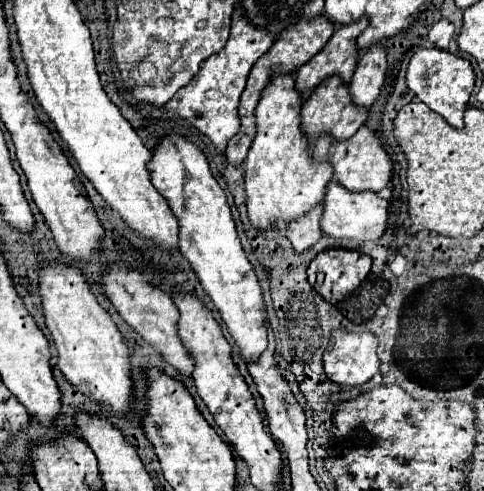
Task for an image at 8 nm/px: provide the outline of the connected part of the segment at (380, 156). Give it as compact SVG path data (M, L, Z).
M364 125L346 141L330 139L330 163L334 167L334 179L348 191L380 191L390 183L392 161L374 133Z

